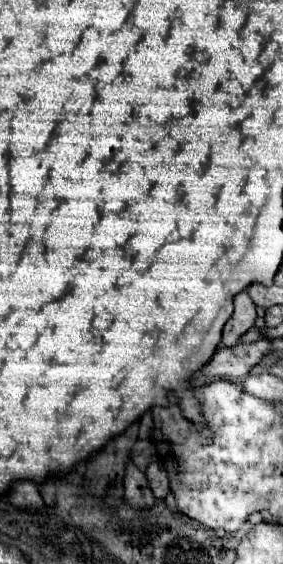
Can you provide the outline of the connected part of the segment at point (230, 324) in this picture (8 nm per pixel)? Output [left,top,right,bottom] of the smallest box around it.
[223,292,257,348]

